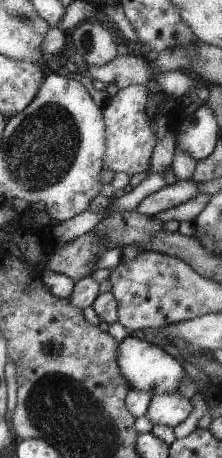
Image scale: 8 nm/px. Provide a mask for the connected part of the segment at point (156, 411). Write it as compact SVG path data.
M178 390L153 397L144 416L152 425L168 425L174 428L192 413L192 409L194 409L194 403Z

